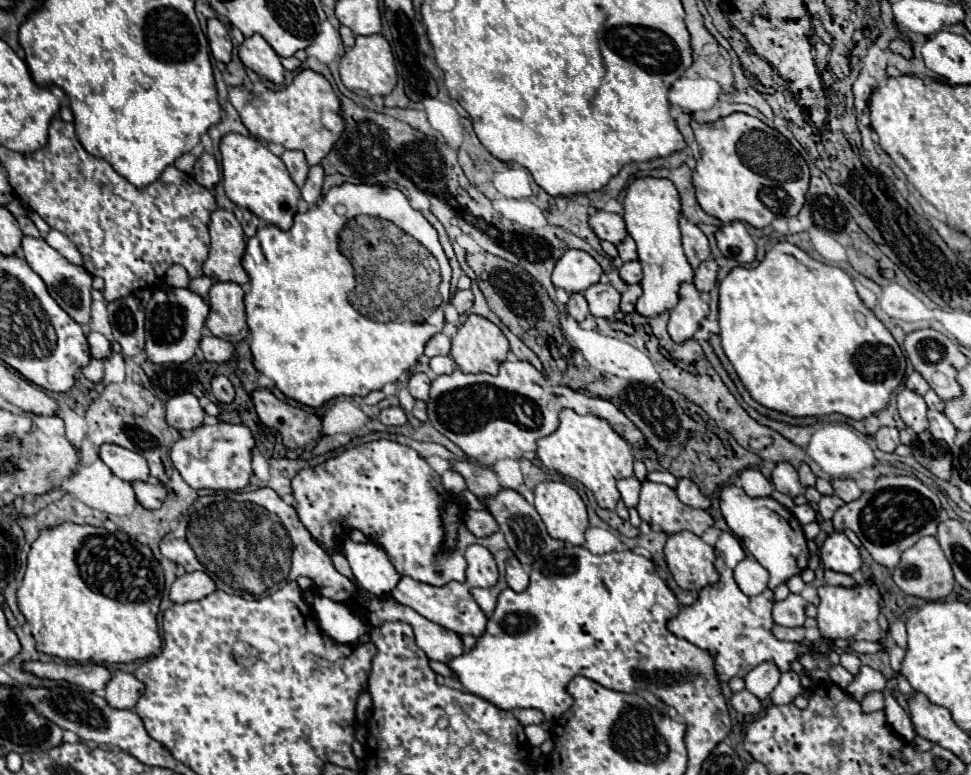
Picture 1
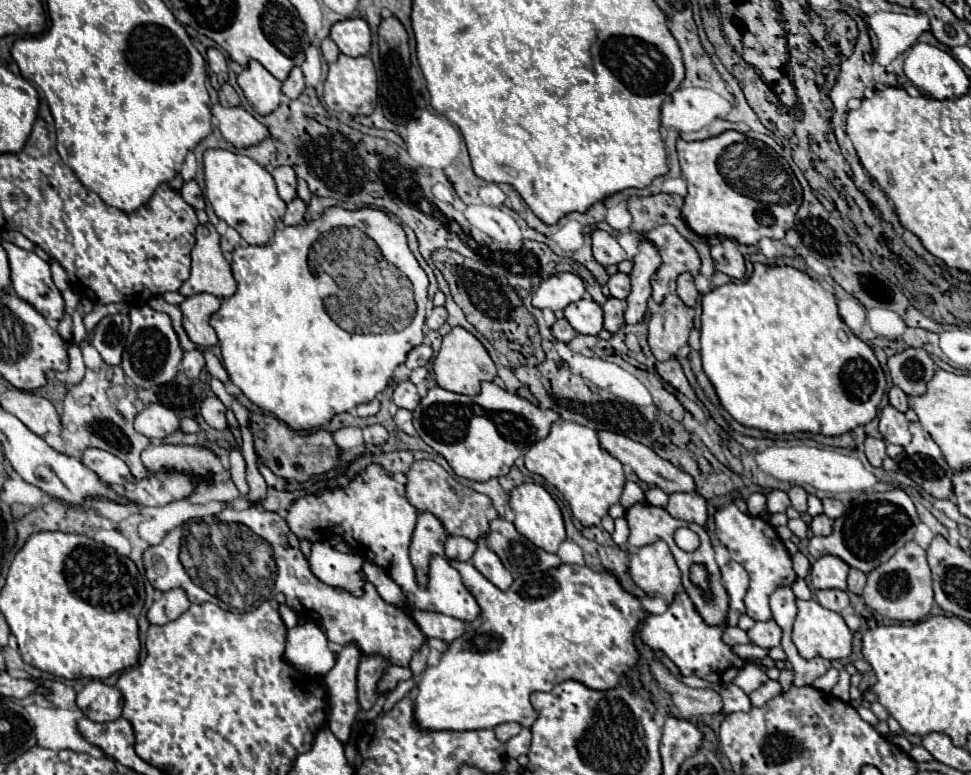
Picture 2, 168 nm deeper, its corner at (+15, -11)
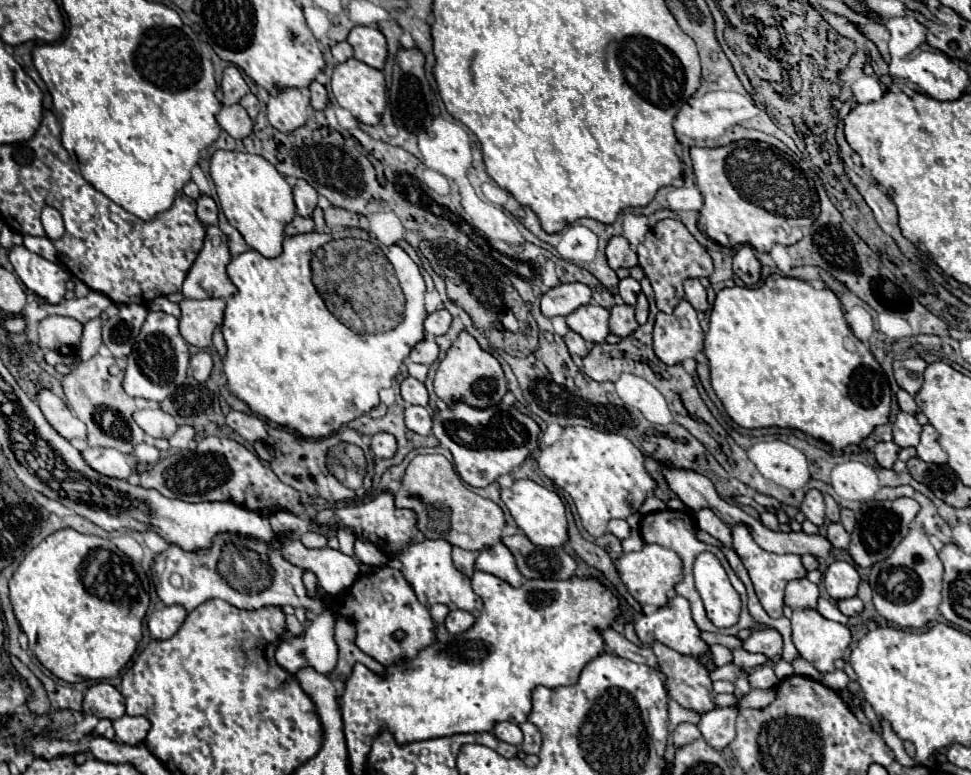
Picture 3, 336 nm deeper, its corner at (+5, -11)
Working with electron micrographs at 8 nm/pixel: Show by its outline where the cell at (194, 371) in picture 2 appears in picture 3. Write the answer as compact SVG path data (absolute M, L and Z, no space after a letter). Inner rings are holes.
M199 350L197 354L191 356L191 376L197 380L197 382L205 382L213 370L213 358L209 356L209 352L205 350Z

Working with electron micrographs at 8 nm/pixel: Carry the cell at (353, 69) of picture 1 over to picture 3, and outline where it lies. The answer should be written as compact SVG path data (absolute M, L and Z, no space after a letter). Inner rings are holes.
M349 58L343 64L335 66L333 72L333 96L337 104L345 110L349 110L359 122L363 124L377 124L381 120L381 114L385 112L385 76L381 70L371 68L355 58Z

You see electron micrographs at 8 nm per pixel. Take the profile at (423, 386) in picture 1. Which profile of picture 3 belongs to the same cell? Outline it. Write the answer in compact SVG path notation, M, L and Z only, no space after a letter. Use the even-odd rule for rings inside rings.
M405 378L403 384L401 384L401 396L407 404L419 404L419 406L425 406L429 404L429 394L427 394L427 388L423 382L415 380L415 378Z

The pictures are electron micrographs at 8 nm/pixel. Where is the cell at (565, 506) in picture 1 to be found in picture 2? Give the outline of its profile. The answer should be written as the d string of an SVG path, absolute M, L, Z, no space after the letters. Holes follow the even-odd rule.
M521 484L511 490L509 494L509 506L515 514L515 528L521 536L525 536L529 542L535 546L543 548L545 552L557 552L559 544L565 540L565 526L563 526L563 516L557 506L557 502L551 498L551 494L539 486L539 484Z

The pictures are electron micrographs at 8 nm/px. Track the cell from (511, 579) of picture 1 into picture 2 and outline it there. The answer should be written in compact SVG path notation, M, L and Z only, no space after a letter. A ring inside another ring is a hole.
M479 538L477 542L477 550L471 558L473 566L477 566L477 570L489 580L493 582L497 588L507 590L513 582L511 574L505 570L505 566L501 564L501 560L497 558L497 554L493 554L493 550L489 550L484 538Z

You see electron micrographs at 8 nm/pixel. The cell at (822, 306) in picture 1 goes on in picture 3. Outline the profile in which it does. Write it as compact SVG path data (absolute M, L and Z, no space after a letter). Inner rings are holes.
M771 274L759 288L733 286L733 288L723 288L721 292L717 292L709 322L711 322L711 326L709 326L709 332L705 336L705 354L709 360L709 368L711 368L711 384L713 384L717 398L723 402L727 414L731 416L731 420L735 424L739 424L743 428L769 428L769 426L795 428L795 430L801 430L813 438L825 440L835 450L841 450L849 444L859 444L863 438L867 438L871 434L871 430L875 426L889 422L889 406L891 406L889 380L887 380L881 364L871 354L871 350L859 338L853 336L849 324L845 322L841 302L833 290L829 290L829 288L815 290L809 282L805 282L801 278L787 278L787 276Z

